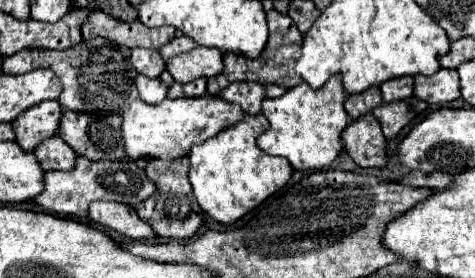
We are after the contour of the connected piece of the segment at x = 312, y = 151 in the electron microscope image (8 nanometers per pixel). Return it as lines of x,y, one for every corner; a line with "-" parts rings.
333,74
321,88
311,88
309,84
299,84
287,90
281,98
263,100
263,116
269,120
269,128
257,138
261,150
273,156
283,156
291,162
295,170
319,170
331,164
341,152
341,132
349,124
347,112
343,108
345,90
341,76

